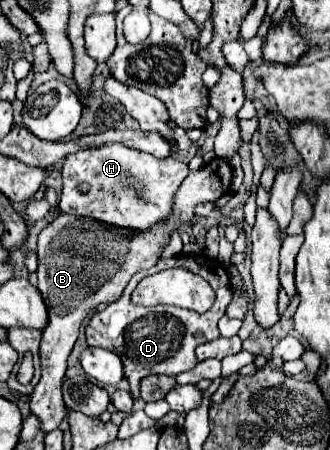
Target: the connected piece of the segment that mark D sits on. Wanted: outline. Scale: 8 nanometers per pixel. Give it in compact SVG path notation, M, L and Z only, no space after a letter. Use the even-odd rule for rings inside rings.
M178 254L176 258L160 258L152 270L168 270L172 266L180 266L190 270L192 274L202 276L216 290L216 302L208 312L196 314L192 310L182 310L176 306L150 306L150 308L134 306L130 302L130 292L132 292L132 280L130 280L122 296L116 302L110 302L104 310L96 312L86 326L86 340L90 346L112 350L122 358L124 374L126 374L126 380L130 382L130 392L134 398L140 398L138 384L144 376L150 376L150 374L176 376L180 372L192 370L198 364L196 352L194 352L196 346L220 336L216 324L224 316L226 306L232 300L232 286L230 286L228 272L218 260L208 258L204 254L200 256Z

